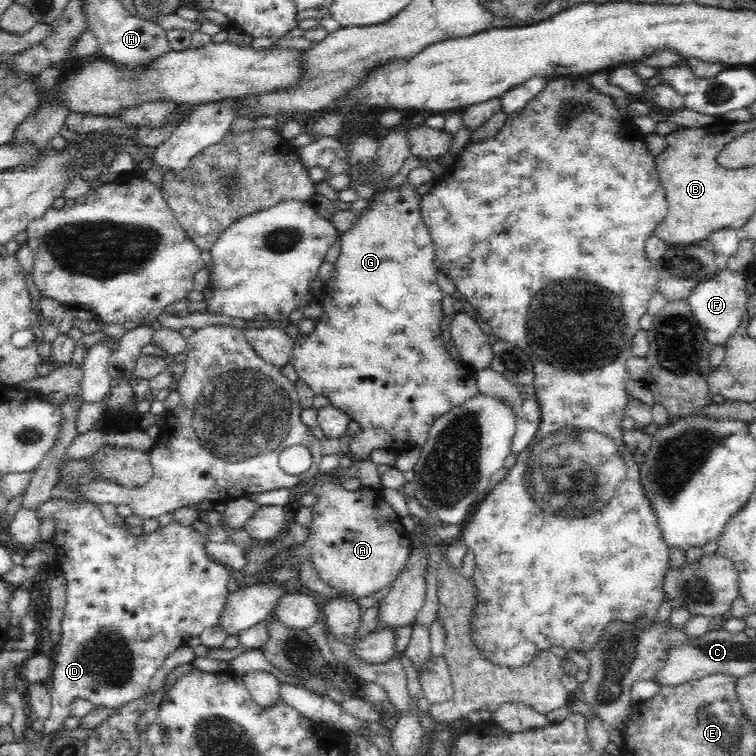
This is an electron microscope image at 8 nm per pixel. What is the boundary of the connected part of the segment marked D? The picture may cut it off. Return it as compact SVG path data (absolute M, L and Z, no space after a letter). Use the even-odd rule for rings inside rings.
M49 498L44 501L33 512L39 521L45 518L55 517L56 525L55 532L50 540L55 547L54 560L56 564L60 564L62 569L62 576L66 580L66 603L64 607L64 615L61 620L62 634L59 633L60 646L56 650L52 663L54 664L52 676L49 679L48 686L51 692L51 712L45 720L44 728L41 734L43 736L54 736L64 729L64 722L71 716L70 706L74 700L78 698L88 700L94 704L94 707L104 708L117 708L140 700L144 694L149 690L151 679L155 676L156 672L161 668L164 660L168 655L179 647L187 645L191 638L197 637L202 634L205 628L212 628L219 626L220 614L226 604L228 598L228 589L226 584L232 576L225 565L218 563L211 559L205 551L205 544L208 542L208 535L199 533L192 527L192 525L182 525L179 522L172 521L168 526L158 526L154 532L142 535L132 535L127 530L129 526L124 524L123 527L110 525L102 513L98 504L87 502L76 502L76 504L69 504L65 500L57 500L57 498Z

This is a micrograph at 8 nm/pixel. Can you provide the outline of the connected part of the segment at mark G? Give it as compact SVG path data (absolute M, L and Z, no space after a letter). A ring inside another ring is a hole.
M408 182L403 184L401 190L397 187L388 190L383 194L377 194L376 191L370 202L370 206L366 208L365 213L355 222L354 226L345 233L340 233L340 254L334 263L334 272L326 279L326 296L324 296L324 316L318 317L312 333L308 336L296 336L294 338L294 348L291 352L289 363L294 366L300 379L302 379L314 391L314 394L323 394L330 400L330 404L345 412L350 416L350 420L355 420L360 424L358 434L350 440L349 453L356 459L368 459L370 453L375 448L384 448L395 454L408 452L412 448L418 448L424 445L429 438L429 431L436 418L442 417L443 413L452 410L460 404L464 404L464 400L470 400L480 394L480 389L476 385L476 375L474 371L456 360L448 353L446 344L442 340L442 330L440 330L440 322L444 318L442 311L443 293L438 287L436 274L439 270L435 267L435 250L431 240L430 231L426 227L426 223L420 215L420 198L422 191L415 190L408 185Z

